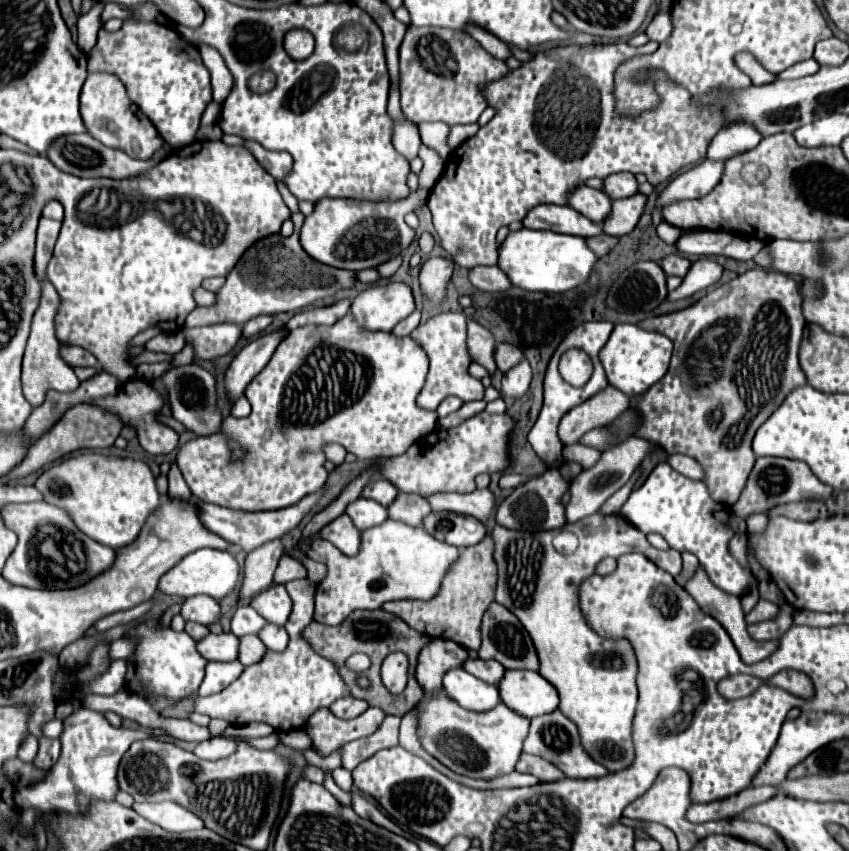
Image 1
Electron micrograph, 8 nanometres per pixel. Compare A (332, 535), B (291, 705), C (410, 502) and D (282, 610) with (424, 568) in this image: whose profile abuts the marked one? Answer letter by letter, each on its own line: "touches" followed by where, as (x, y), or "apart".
A: touches (339, 549)
B: touches (313, 603)
C: touches (404, 523)
D: apart

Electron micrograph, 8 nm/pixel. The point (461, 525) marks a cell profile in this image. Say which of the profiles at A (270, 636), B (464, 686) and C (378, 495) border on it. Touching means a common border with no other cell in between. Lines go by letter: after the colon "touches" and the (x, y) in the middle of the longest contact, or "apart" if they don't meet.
A: apart
B: apart
C: apart

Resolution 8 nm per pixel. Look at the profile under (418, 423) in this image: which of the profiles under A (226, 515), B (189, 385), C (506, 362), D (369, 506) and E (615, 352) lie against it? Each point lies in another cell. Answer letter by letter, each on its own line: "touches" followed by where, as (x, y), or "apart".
A: touches (258, 510)
B: touches (213, 434)
C: apart
D: apart
E: apart

